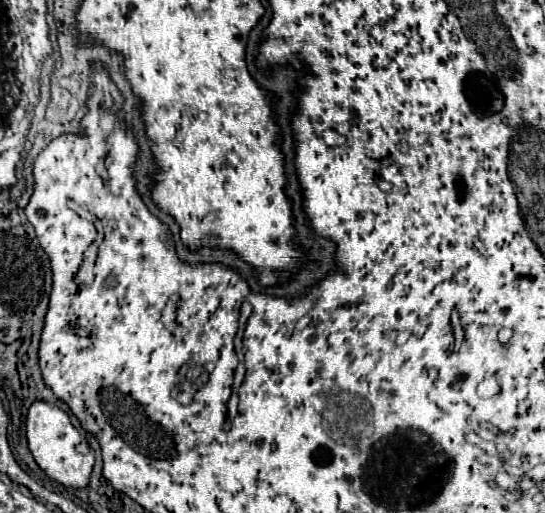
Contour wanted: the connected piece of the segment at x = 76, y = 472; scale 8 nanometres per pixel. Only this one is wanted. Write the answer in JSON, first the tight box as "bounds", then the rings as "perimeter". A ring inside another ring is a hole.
{"bounds":[27,401,95,487],"perimeter":[[[33,401],[33,405],[29,407],[27,413],[27,445],[29,451],[33,453],[37,465],[55,481],[63,483],[65,487],[87,487],[89,477],[91,477],[91,469],[93,469],[93,459],[95,459],[95,451],[89,447],[87,449],[79,449],[79,445],[85,441],[81,437],[81,433],[73,427],[69,415],[59,409],[57,405],[49,405],[47,401]]]}

